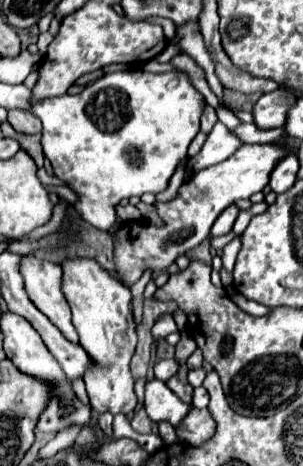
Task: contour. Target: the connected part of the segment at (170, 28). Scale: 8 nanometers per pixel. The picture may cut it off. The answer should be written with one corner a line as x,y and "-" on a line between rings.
149,17
148,19
145,19
145,21
161,25
165,31
164,34
166,38
167,39
174,38
176,34
175,25
169,19
164,19
162,17

